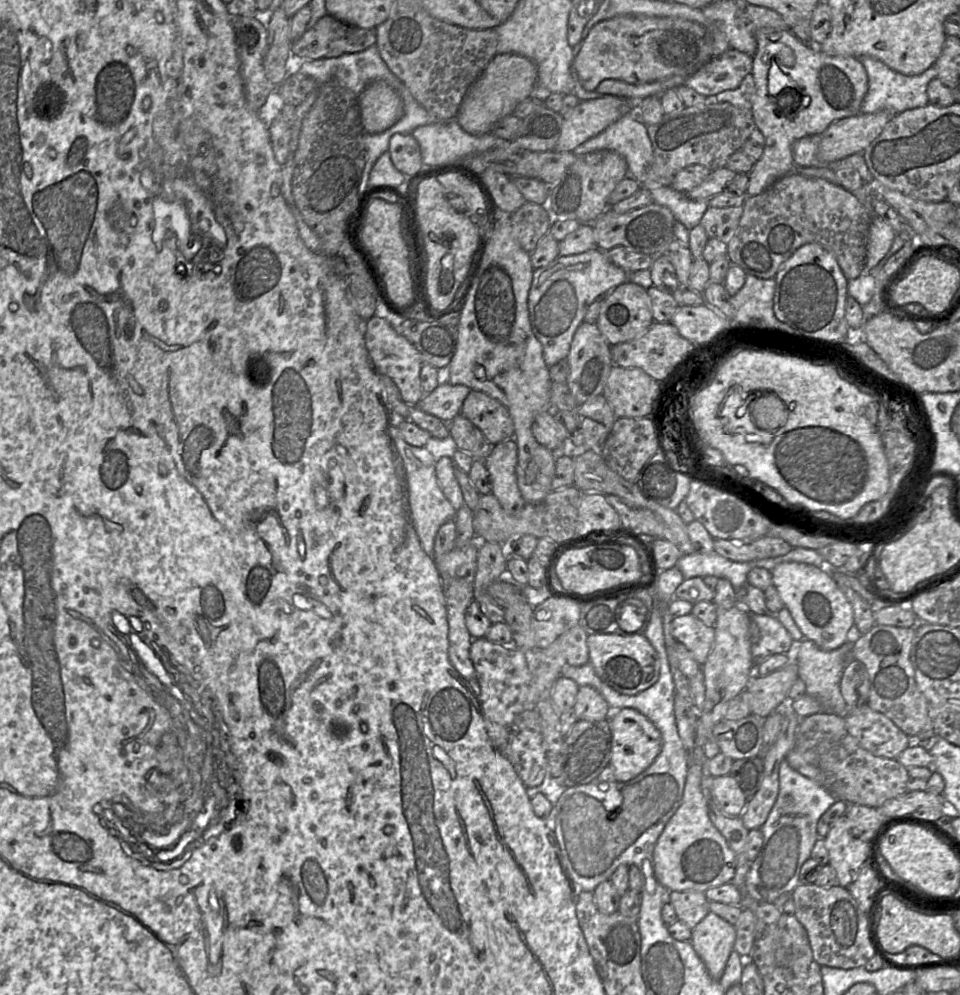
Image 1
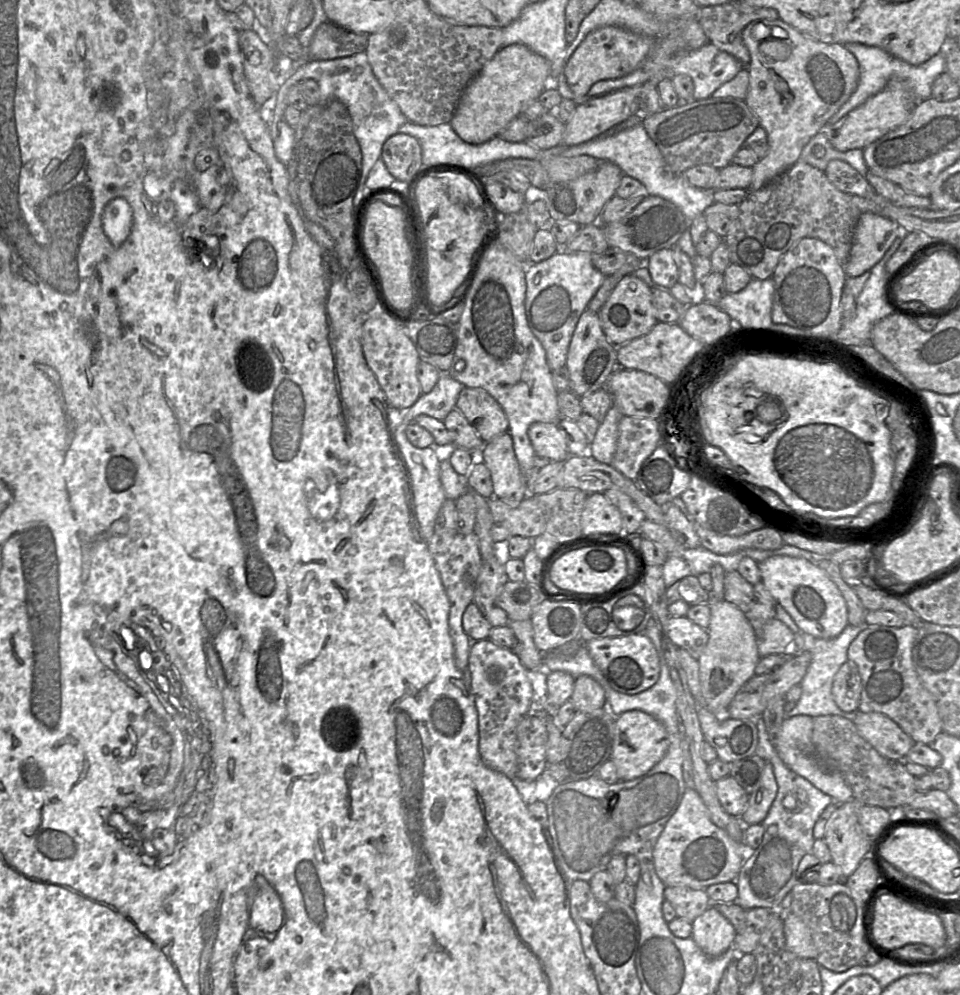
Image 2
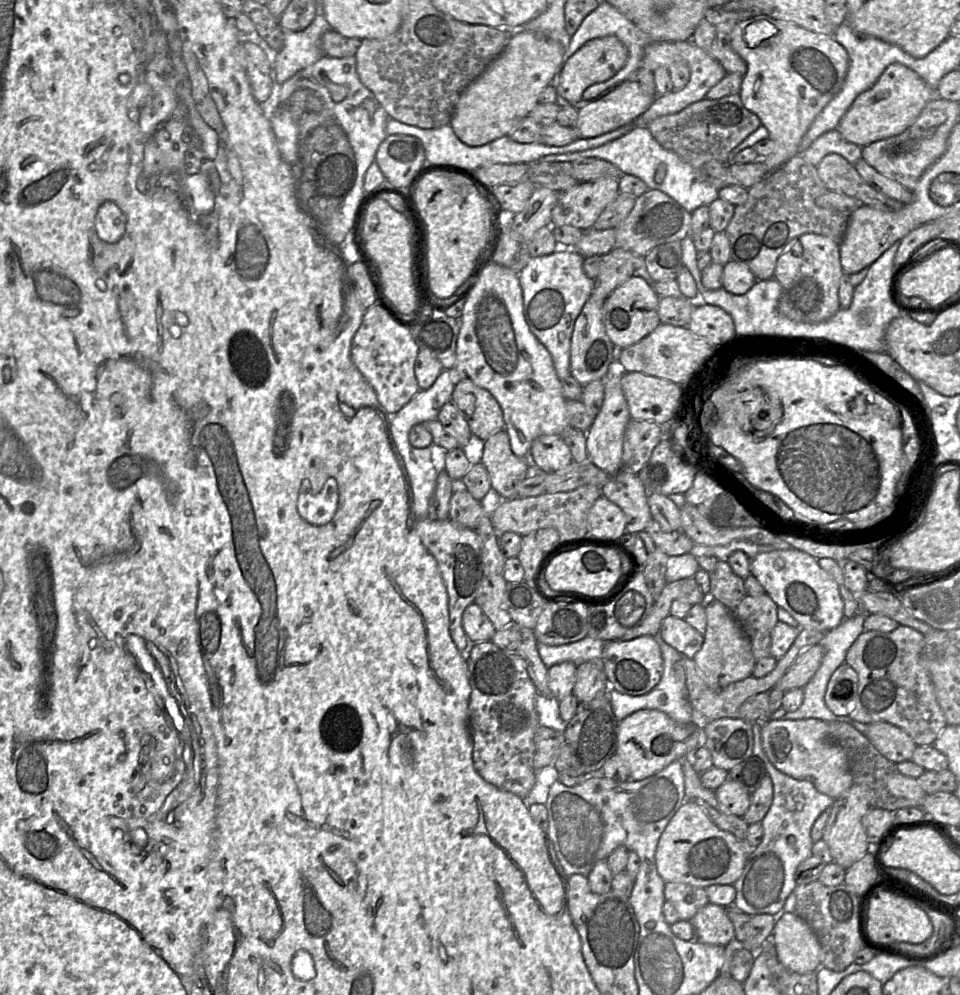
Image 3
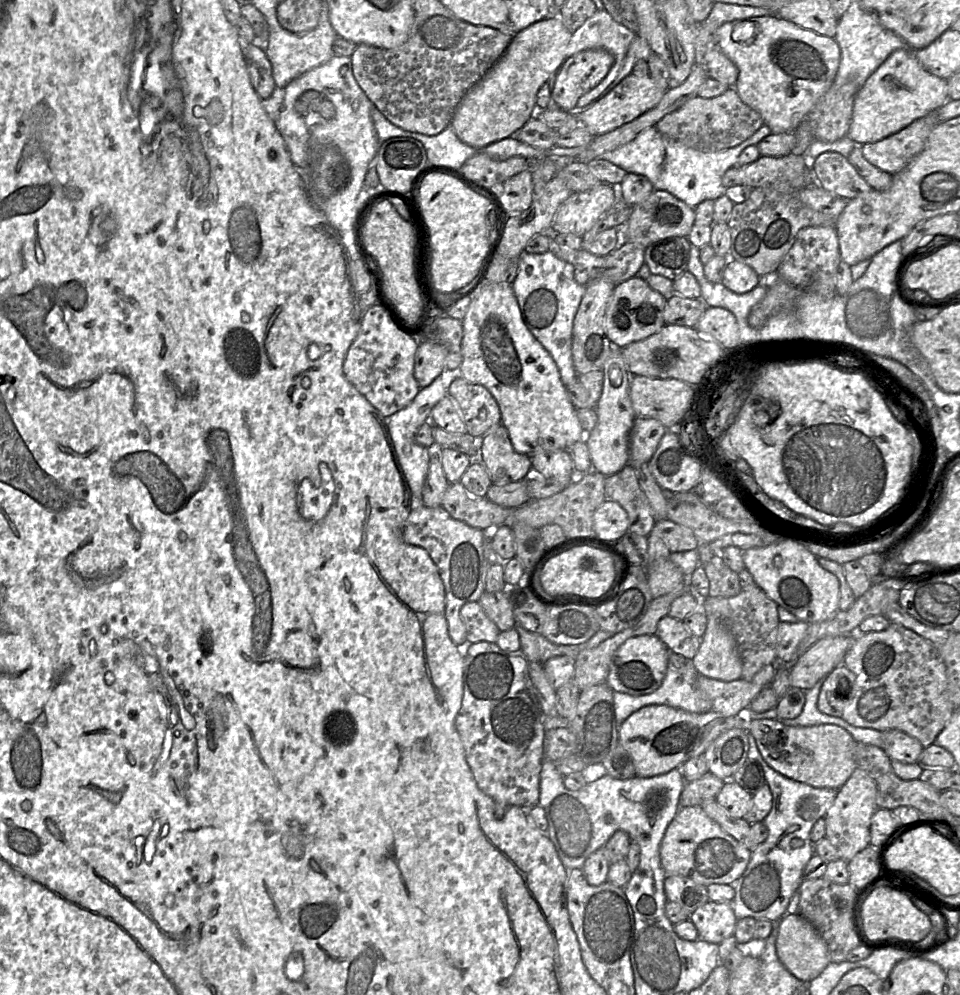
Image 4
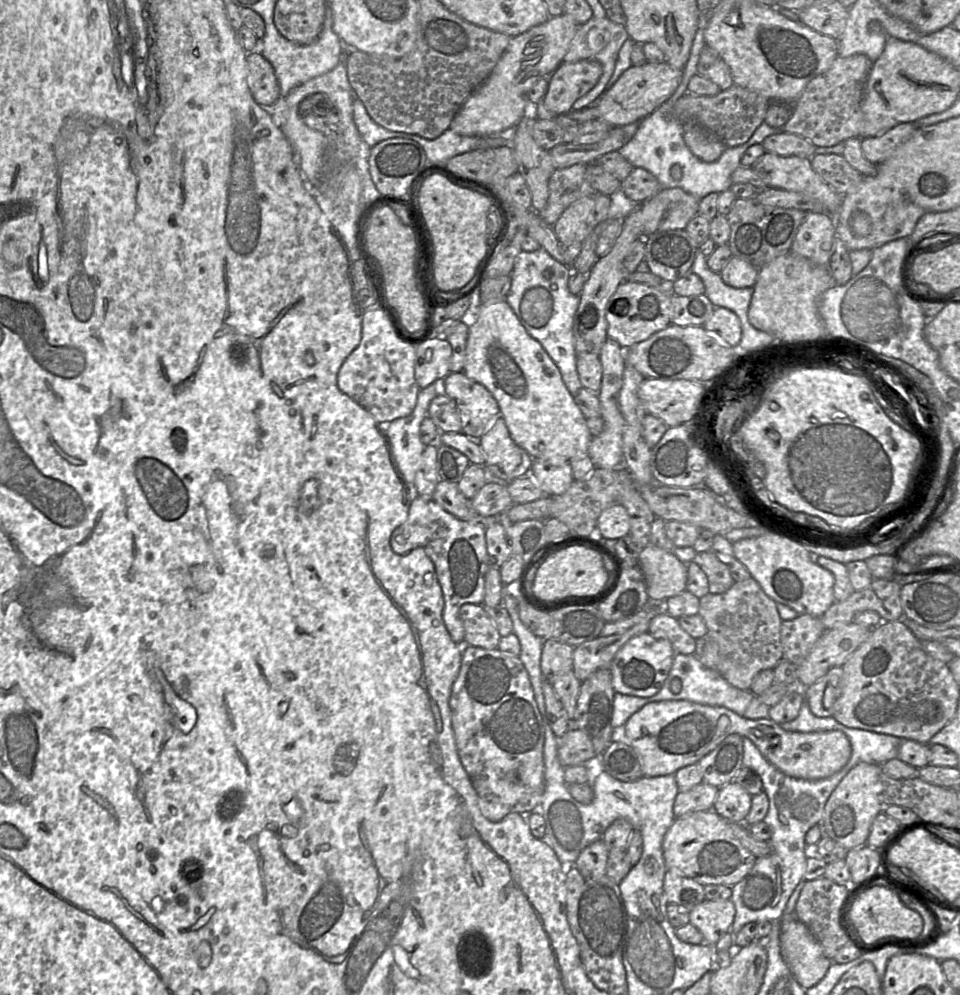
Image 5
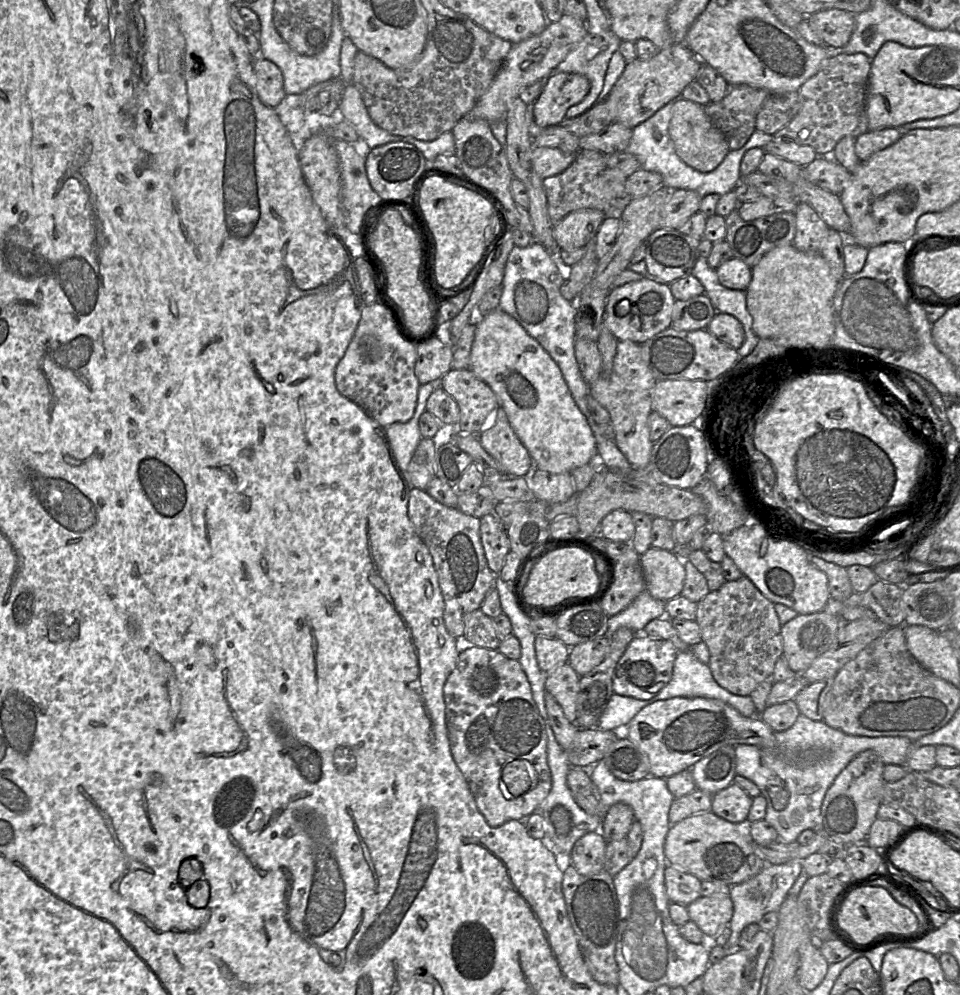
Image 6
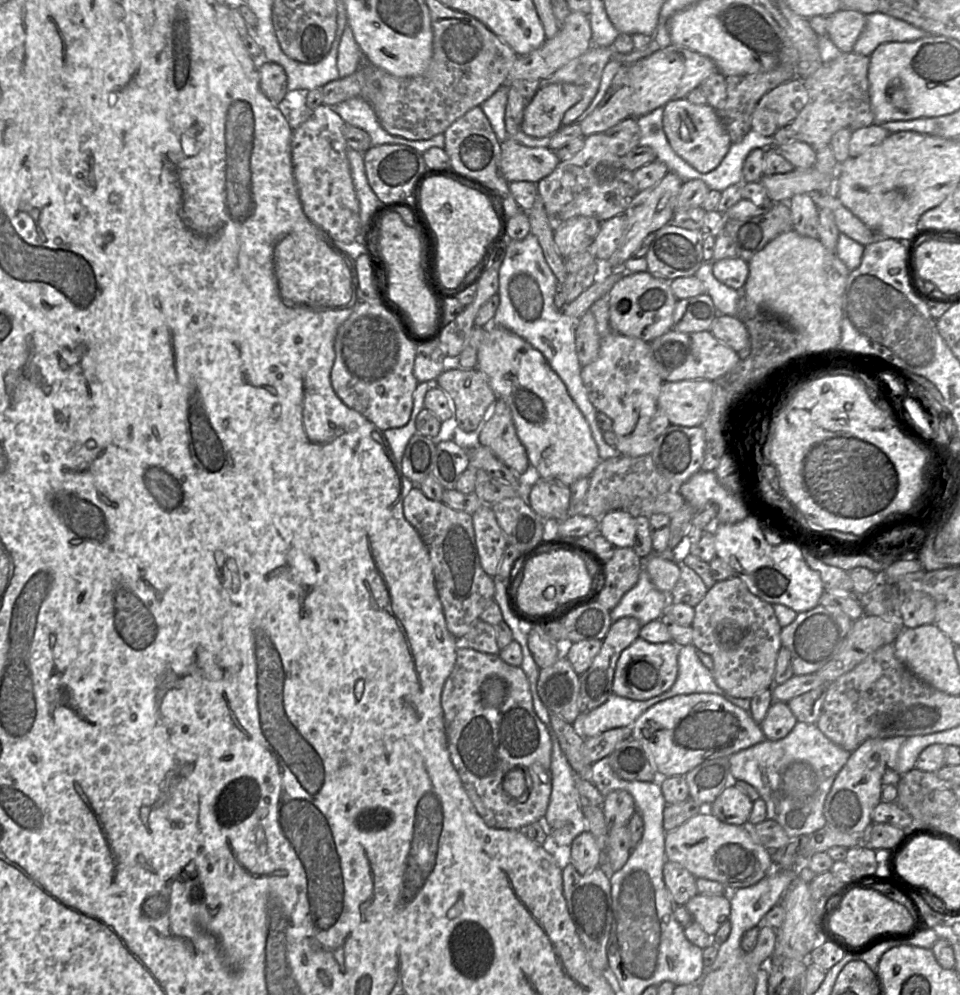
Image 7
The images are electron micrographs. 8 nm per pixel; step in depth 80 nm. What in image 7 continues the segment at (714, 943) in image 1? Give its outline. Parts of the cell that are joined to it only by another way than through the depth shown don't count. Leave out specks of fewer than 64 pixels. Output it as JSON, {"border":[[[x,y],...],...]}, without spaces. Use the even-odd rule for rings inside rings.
{"border":[[[696,894],[685,905],[693,922],[714,936],[730,917],[731,904],[724,895]]]}

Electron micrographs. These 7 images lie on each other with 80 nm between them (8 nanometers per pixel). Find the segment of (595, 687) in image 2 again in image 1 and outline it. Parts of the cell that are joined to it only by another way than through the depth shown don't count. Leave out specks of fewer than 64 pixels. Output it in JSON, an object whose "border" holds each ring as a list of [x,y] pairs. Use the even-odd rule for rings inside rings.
{"border":[[[591,686],[579,687],[573,709],[578,720],[590,722],[609,720],[612,712],[604,697]]]}

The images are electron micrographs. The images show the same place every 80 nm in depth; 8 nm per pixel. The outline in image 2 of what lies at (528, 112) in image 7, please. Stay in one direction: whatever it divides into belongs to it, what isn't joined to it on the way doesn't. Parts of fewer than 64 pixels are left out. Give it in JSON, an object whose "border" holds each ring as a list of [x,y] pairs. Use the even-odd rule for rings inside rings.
{"border":[[[605,26],[590,32],[574,51],[564,67],[564,75],[570,90],[576,96],[585,96],[600,80],[624,77],[637,69],[653,46],[647,36],[633,33],[621,27]]]}

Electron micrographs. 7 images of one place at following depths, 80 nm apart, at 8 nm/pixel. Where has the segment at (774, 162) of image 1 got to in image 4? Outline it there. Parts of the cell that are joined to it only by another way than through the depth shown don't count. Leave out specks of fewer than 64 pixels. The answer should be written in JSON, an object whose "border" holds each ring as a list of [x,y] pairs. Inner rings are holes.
{"border":[[[775,13],[752,17],[745,20],[725,22],[717,28],[716,36],[722,52],[737,66],[739,70],[738,78],[733,87],[736,89],[741,100],[761,115],[764,124],[771,129],[772,134],[794,132],[806,118],[807,114],[813,109],[818,100],[832,86],[840,66],[841,50],[835,38],[820,35],[809,29],[804,29],[793,22],[779,18]]]}

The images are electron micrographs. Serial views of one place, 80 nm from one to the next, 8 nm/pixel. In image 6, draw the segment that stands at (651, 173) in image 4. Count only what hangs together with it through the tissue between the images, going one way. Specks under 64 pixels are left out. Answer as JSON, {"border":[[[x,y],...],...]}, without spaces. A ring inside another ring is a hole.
{"border":[[[674,101],[668,102],[649,119],[635,126],[632,130],[630,143],[624,151],[637,158],[640,168],[659,173],[662,176],[663,185],[668,189],[693,190],[702,197],[708,194],[723,195],[732,191],[741,181],[740,164],[744,154],[752,148],[764,148],[769,142],[774,140],[775,134],[766,134],[755,130],[746,144],[740,149],[730,150],[716,169],[707,173],[700,172],[684,163],[675,152],[674,144],[668,131],[673,103]]]}

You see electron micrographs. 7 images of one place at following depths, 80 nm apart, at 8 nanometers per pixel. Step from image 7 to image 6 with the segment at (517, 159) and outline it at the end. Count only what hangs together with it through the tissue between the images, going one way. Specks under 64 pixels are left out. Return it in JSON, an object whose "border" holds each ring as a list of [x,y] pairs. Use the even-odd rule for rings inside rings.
{"border":[[[534,145],[532,149],[532,165],[542,179],[562,173],[576,157],[577,153],[566,154],[559,148]]]}

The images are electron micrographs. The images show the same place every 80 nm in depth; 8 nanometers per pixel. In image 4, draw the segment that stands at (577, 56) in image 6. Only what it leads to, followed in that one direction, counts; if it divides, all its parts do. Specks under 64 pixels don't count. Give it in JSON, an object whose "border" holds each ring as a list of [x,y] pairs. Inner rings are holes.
{"border":[[[605,9],[597,10],[572,34],[564,60],[588,49],[604,49],[615,58],[614,64],[605,78],[579,98],[577,108],[583,108],[598,98],[616,79],[624,63],[629,45],[636,36],[635,32],[616,22]]]}

